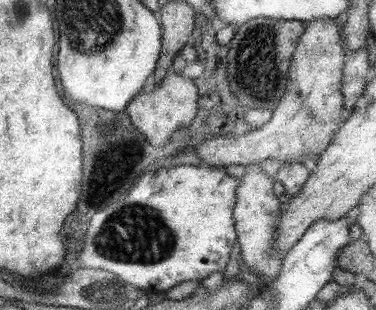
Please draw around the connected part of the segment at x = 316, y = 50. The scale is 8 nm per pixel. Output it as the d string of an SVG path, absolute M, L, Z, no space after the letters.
M325 17L306 23L305 31L295 48L288 72L288 85L280 104L273 112L272 120L260 129L254 129L230 139L221 137L195 146L195 154L205 165L216 167L247 166L275 159L282 164L299 162L311 170L318 156L327 149L337 130L353 112L345 110L345 98L341 90L343 67L347 50L341 36L340 20Z

